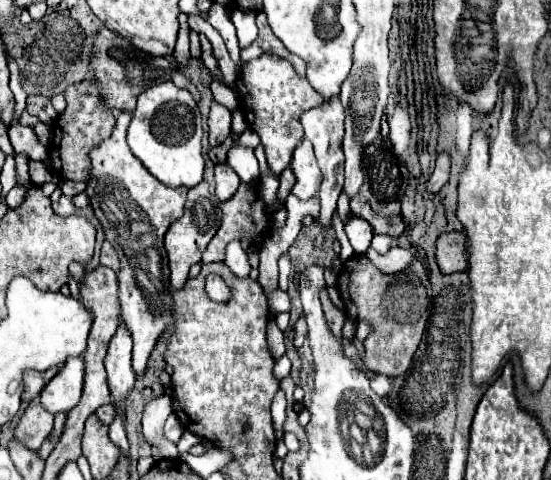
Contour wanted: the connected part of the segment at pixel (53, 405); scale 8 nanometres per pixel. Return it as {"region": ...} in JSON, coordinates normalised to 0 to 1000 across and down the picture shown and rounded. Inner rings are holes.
{"region":[[[129,744],[122,748],[118,765],[78,806],[71,823],[71,840],[78,844],[82,856],[103,865],[103,860],[122,860],[132,852],[143,831],[147,831],[147,810],[151,810],[151,777],[154,756],[147,744]]]}

